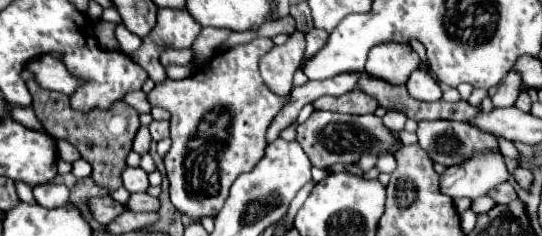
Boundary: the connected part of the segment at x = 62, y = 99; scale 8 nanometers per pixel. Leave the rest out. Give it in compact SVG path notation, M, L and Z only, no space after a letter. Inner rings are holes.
M26 81L26 85L32 95L32 109L38 117L38 121L44 125L44 129L54 137L60 137L60 139L72 143L82 153L82 157L92 165L92 179L98 185L102 185L110 193L114 189L118 189L122 185L120 173L126 167L126 155L130 153L134 135L140 127L138 113L124 101L116 101L114 107L110 107L108 111L92 109L90 113L82 113L82 111L70 109L70 97L64 93L44 89L36 81ZM108 121L126 121L126 123L124 123L124 127L116 127Z

